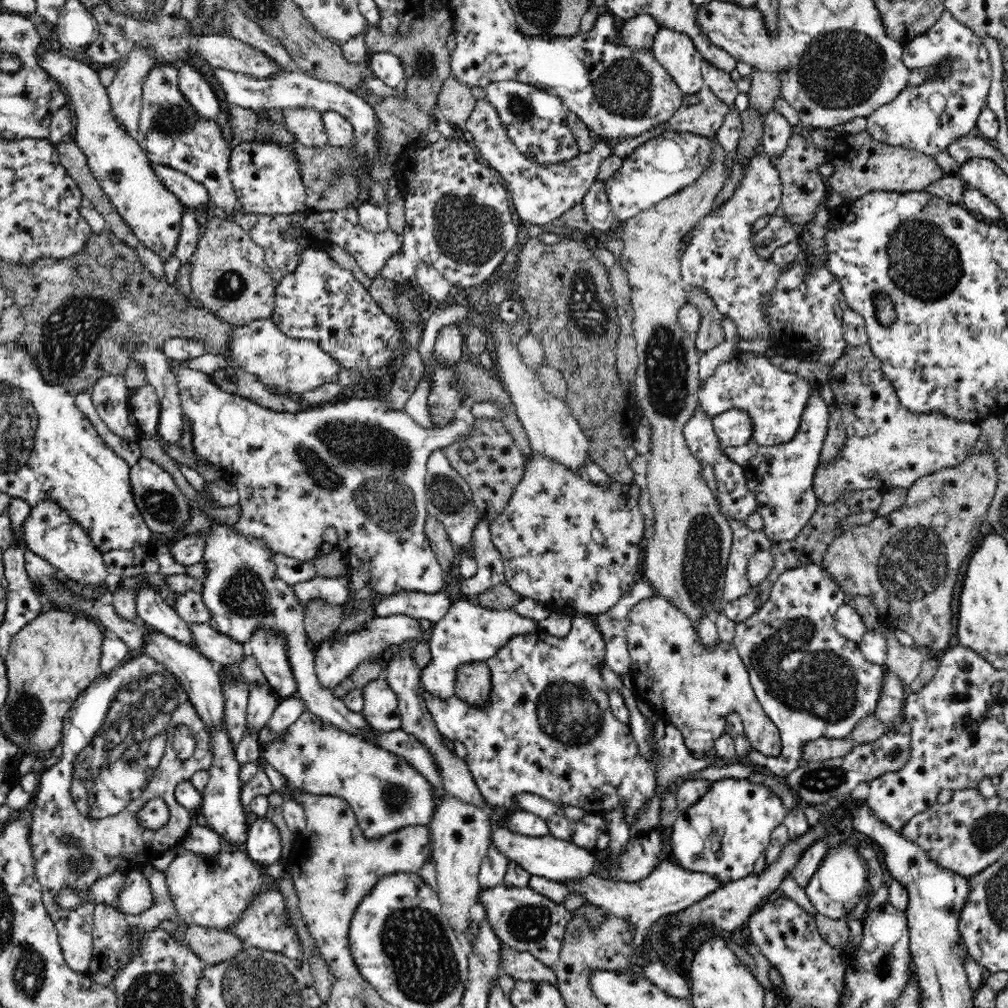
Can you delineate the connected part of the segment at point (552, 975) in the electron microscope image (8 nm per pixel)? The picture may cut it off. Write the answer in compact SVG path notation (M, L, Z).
M504 945L499 957L502 974L512 977L515 981L548 982L557 986L556 972L529 952L518 952Z

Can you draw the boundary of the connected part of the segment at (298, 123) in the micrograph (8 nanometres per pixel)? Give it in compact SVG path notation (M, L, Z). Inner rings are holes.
M315 108L283 109L282 126L288 129L296 141L305 147L320 148L328 145L328 137L323 125L322 112Z

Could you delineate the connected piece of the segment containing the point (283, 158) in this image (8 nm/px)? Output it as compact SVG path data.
M276 141L236 143L229 158L229 177L237 202L246 214L276 215L303 212L307 206L306 189L300 177L296 152Z

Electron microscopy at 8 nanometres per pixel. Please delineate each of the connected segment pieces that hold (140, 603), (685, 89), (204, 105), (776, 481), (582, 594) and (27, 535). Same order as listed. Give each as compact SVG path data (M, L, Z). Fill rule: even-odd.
M142 585L136 593L138 621L152 626L154 630L175 638L176 641L195 649L194 639L187 622L184 622L172 606L150 585Z
M661 26L651 50L685 95L696 94L704 88L701 70L704 58L688 34Z
M188 60L177 65L178 70L178 87L180 93L192 105L197 115L202 120L210 120L215 118L220 112L222 103L218 103L218 97L212 90L212 86L207 82L206 78L198 72L196 67L190 65Z
M815 387L802 413L795 438L778 446L759 446L759 452L744 467L748 489L758 502L757 512L763 518L763 531L774 544L789 541L808 524L819 501L814 492L814 473L828 432L830 409Z
M539 453L525 458L525 464L522 481L506 508L489 522L492 542L503 559L505 582L514 592L540 600L550 609L590 615L610 610L632 589L644 554L638 549L644 548L642 544L646 540L644 515L638 507L641 489L636 483L624 484L616 480L608 486L599 486Z
M44 501L31 508L28 518L22 523L26 548L44 558L61 574L91 588L108 588L115 584L116 578L108 573L103 554L94 546L89 535L85 534L78 522L56 503Z

